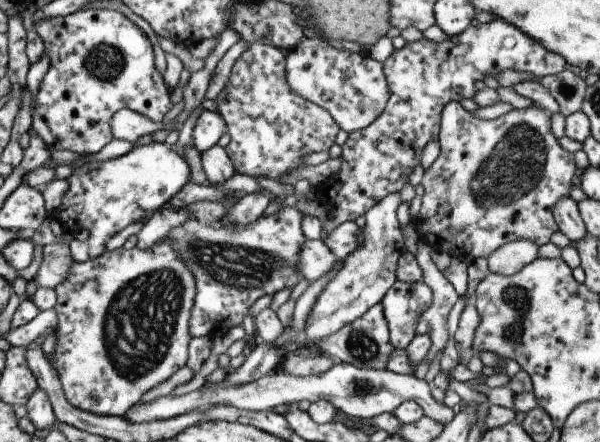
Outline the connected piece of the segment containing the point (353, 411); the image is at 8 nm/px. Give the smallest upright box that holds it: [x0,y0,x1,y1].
[123,362,453,425]

